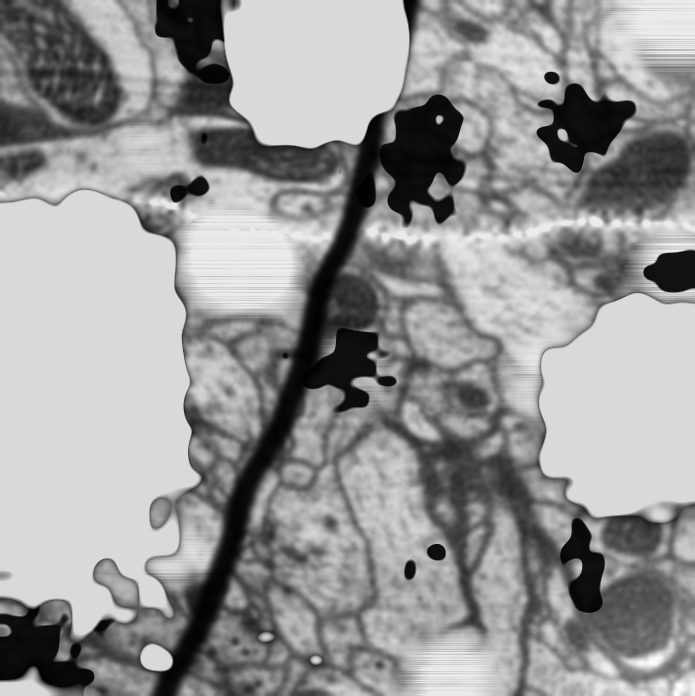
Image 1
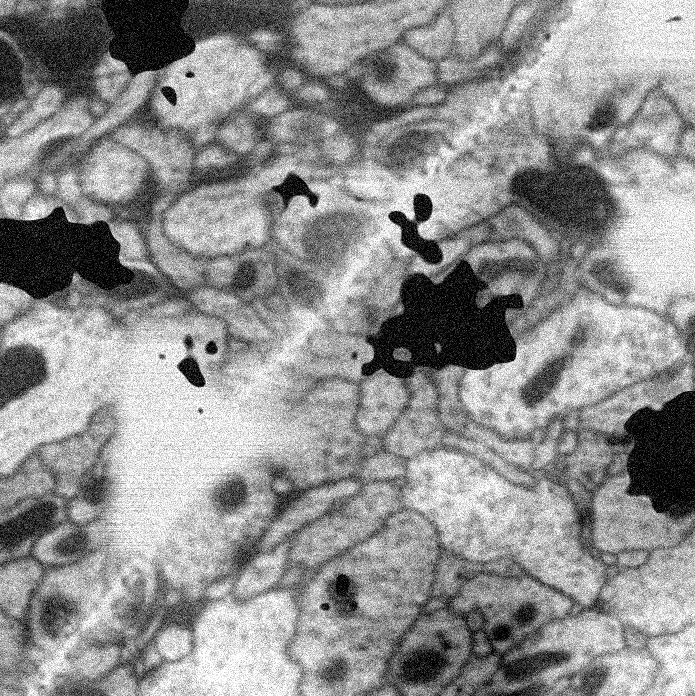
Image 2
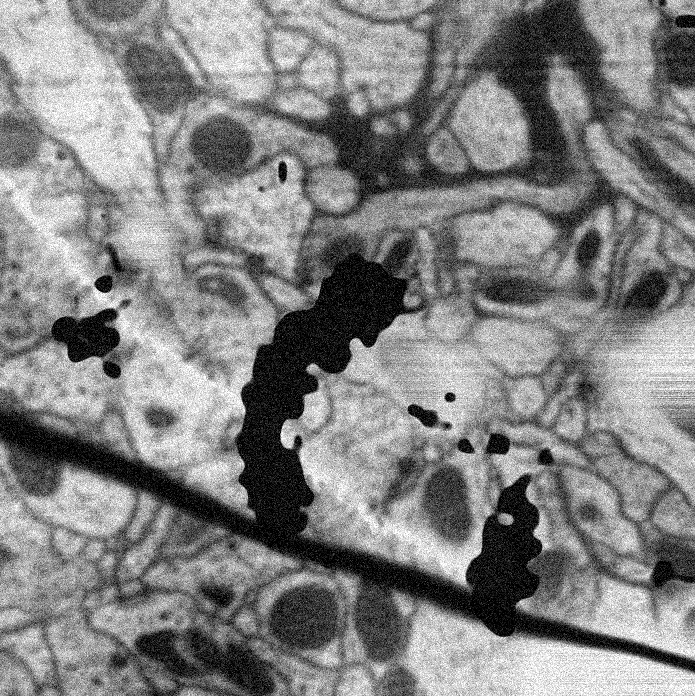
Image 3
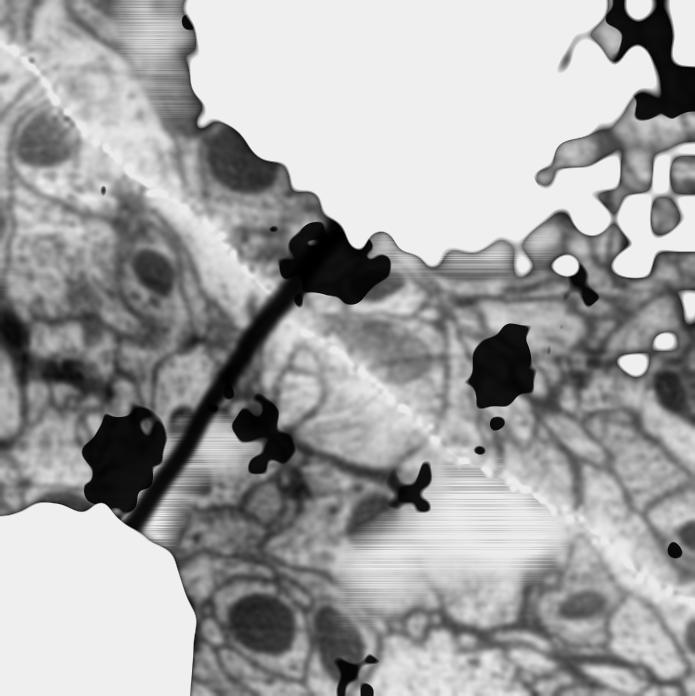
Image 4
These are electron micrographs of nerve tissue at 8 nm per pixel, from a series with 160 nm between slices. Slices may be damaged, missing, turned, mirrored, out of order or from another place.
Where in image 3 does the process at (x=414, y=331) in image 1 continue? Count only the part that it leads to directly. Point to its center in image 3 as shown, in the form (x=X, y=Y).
(x=519, y=348)

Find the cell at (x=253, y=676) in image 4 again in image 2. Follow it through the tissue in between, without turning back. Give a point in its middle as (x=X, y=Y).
(x=477, y=672)

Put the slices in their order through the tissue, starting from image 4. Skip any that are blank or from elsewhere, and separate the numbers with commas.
4, 3, 2, 1

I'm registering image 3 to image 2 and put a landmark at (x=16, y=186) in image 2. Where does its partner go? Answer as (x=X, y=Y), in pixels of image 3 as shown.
(x=662, y=185)

